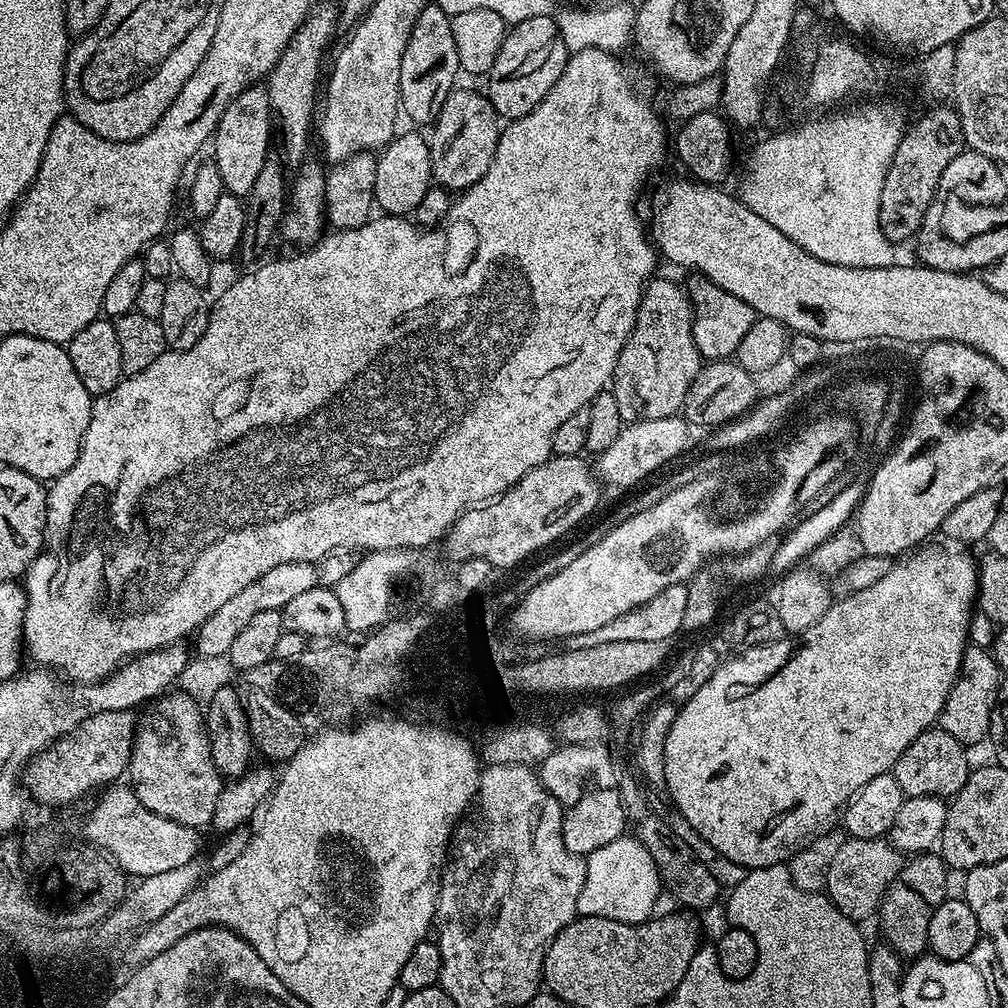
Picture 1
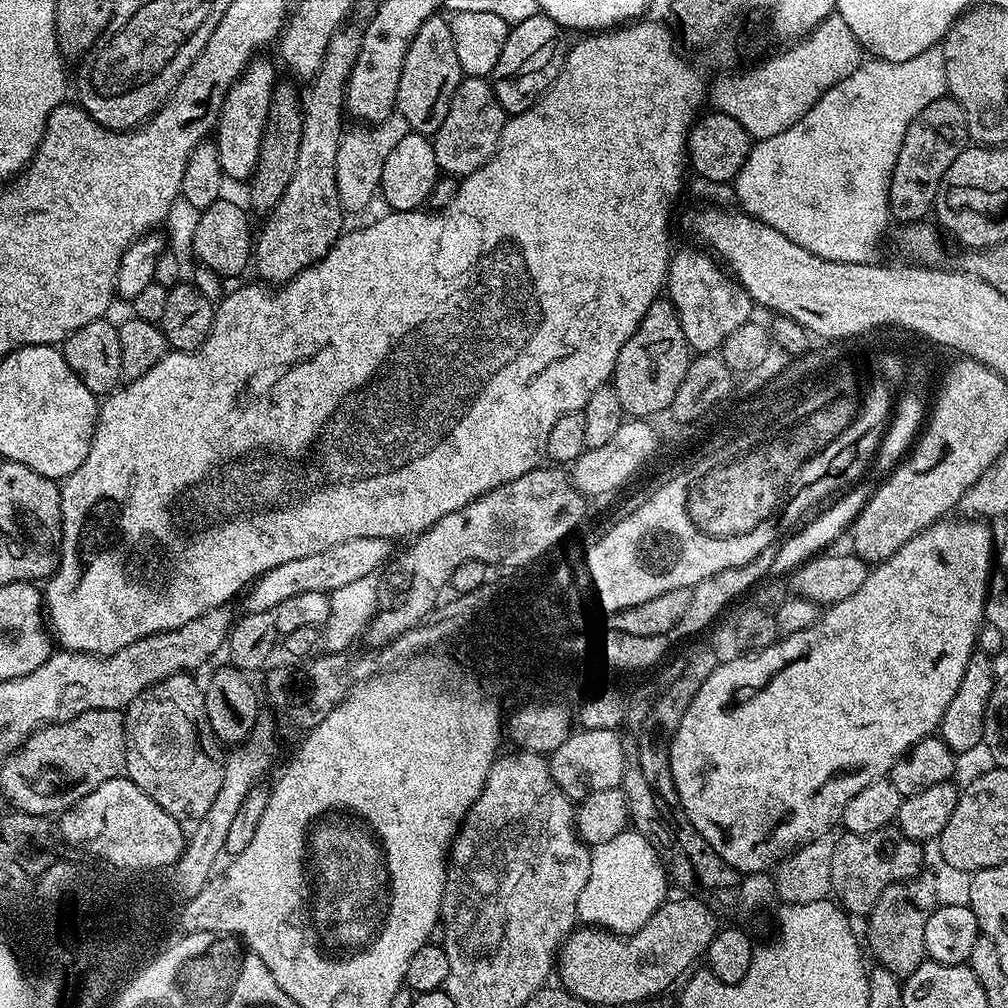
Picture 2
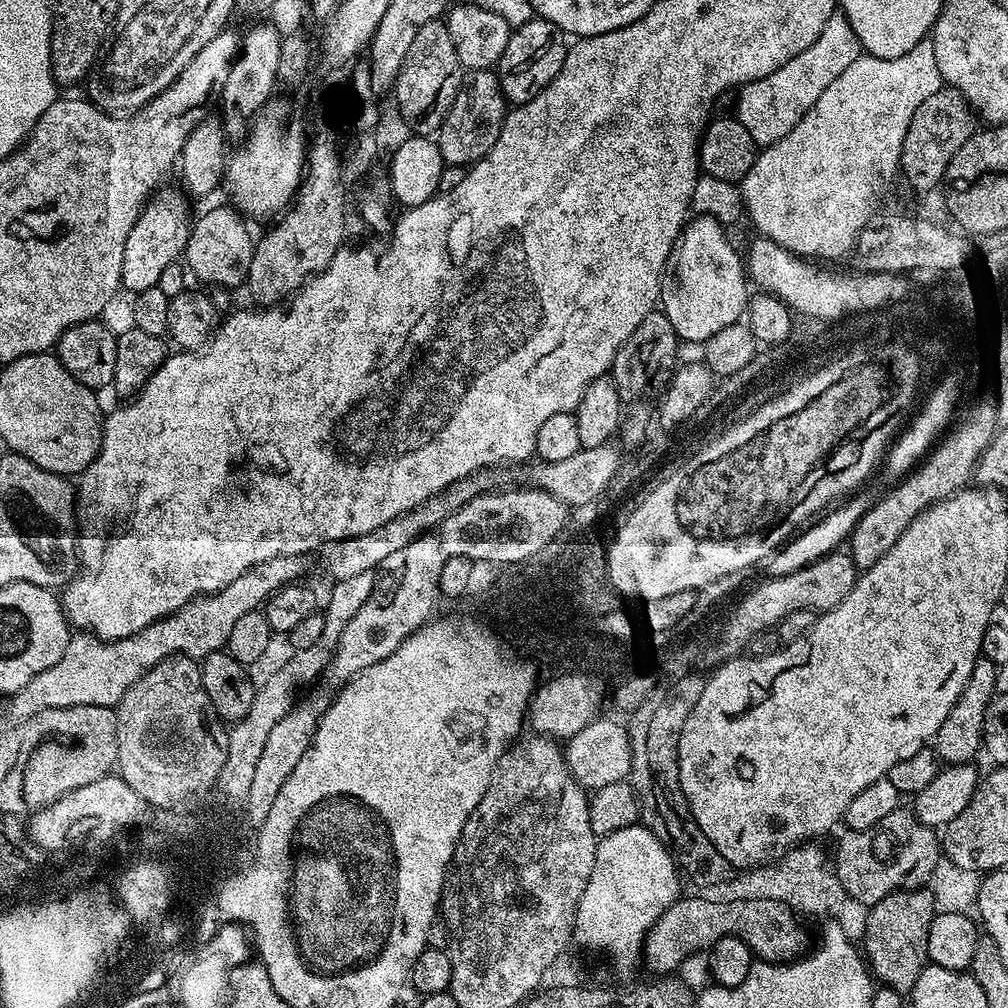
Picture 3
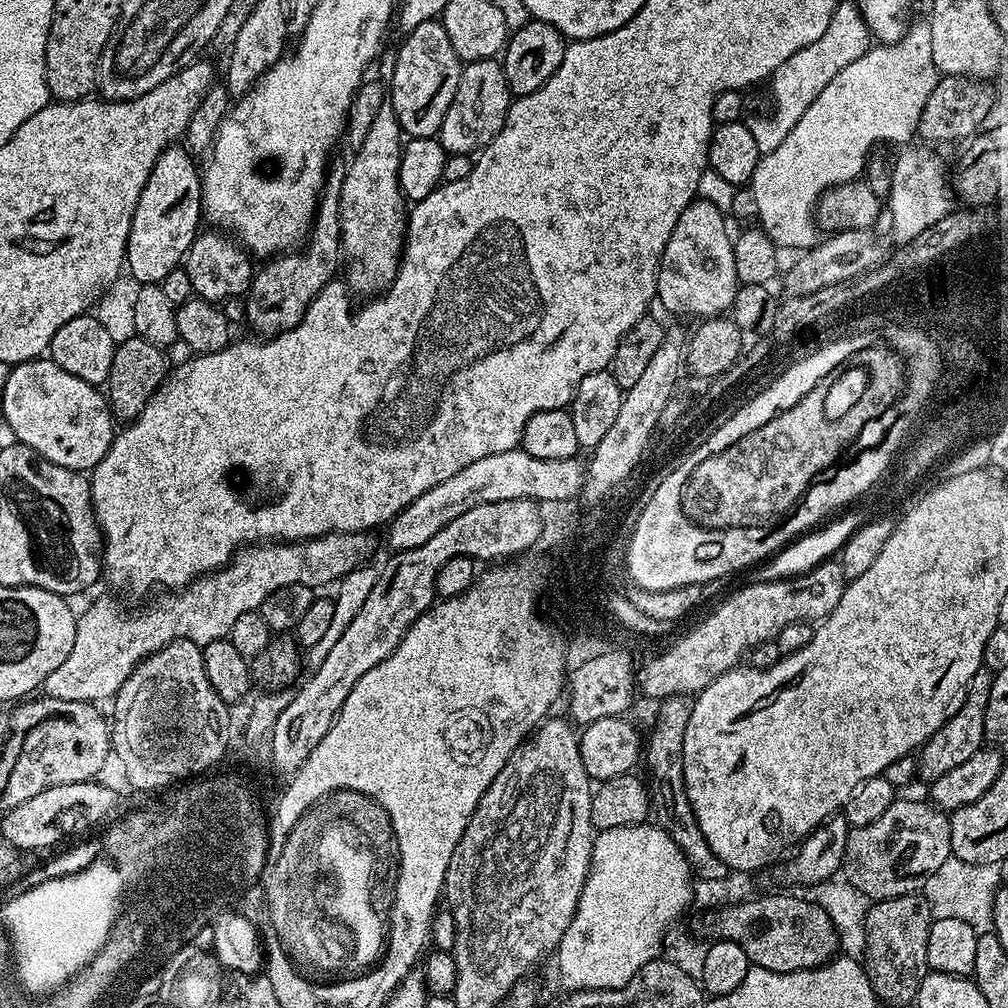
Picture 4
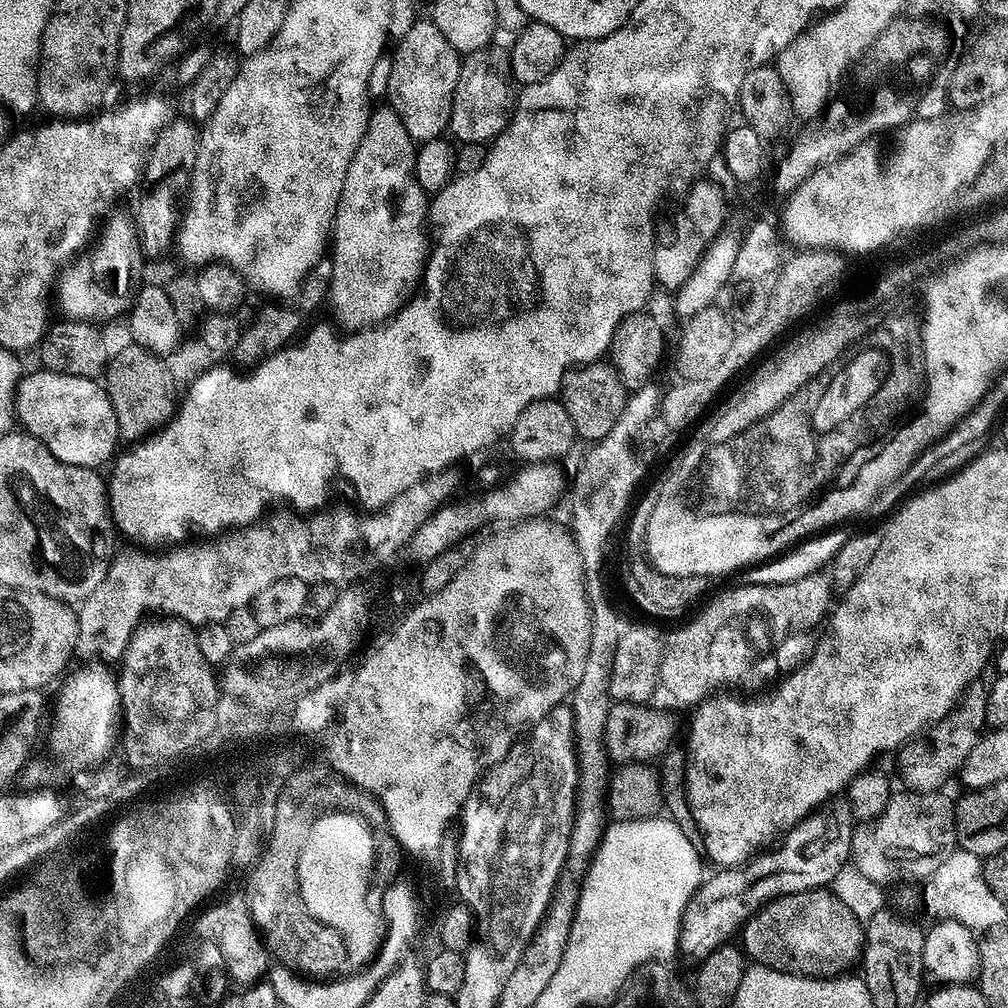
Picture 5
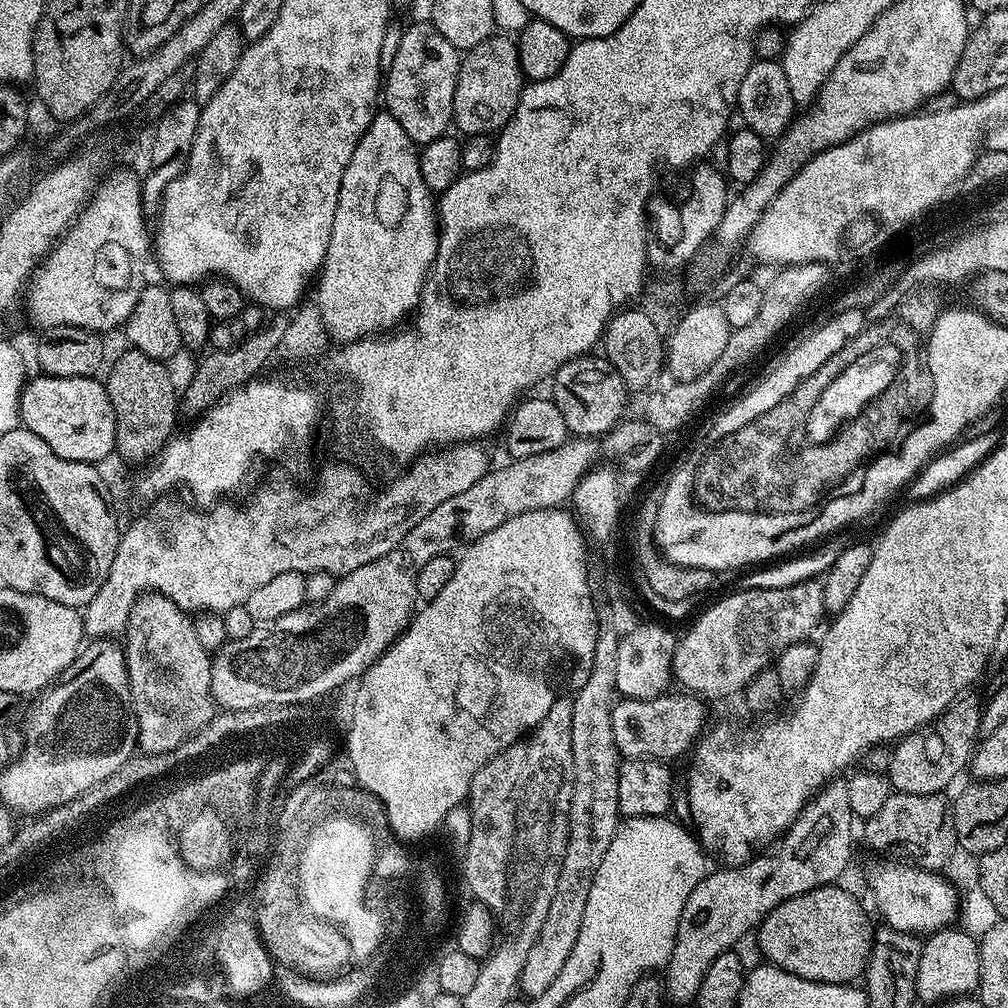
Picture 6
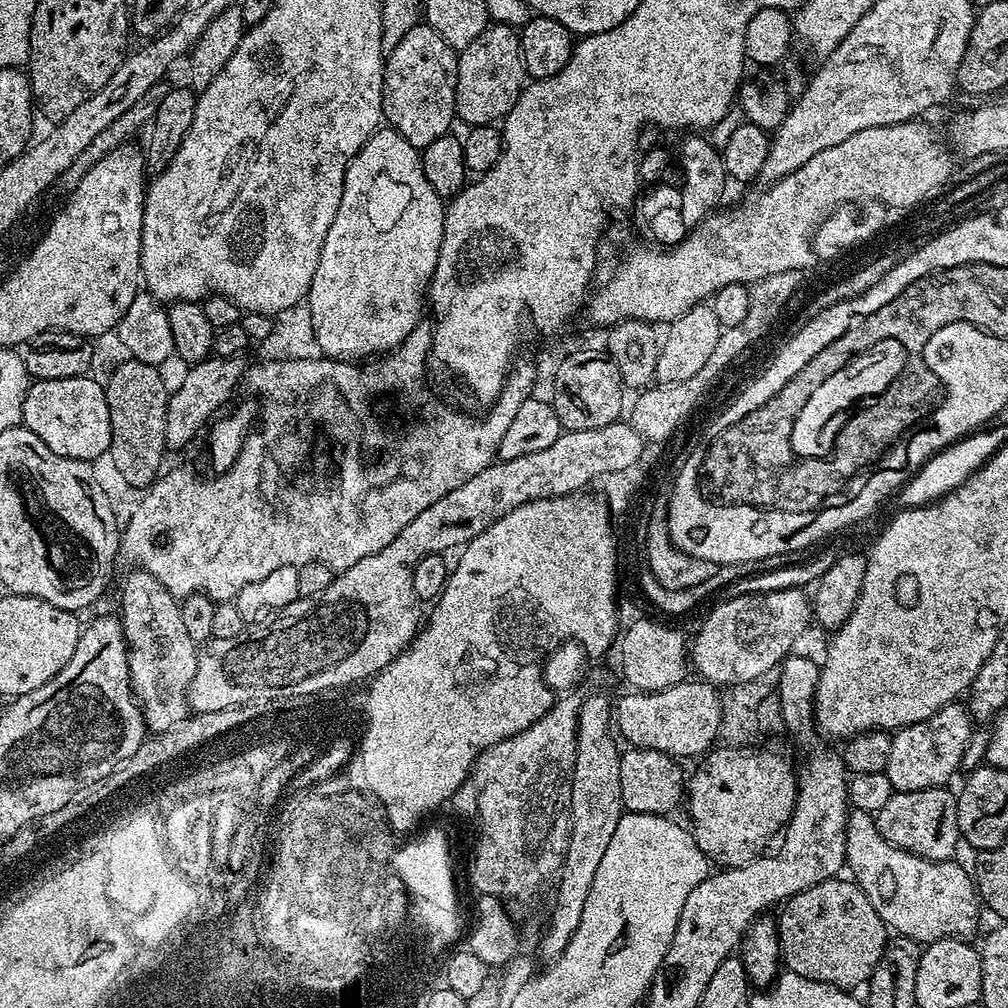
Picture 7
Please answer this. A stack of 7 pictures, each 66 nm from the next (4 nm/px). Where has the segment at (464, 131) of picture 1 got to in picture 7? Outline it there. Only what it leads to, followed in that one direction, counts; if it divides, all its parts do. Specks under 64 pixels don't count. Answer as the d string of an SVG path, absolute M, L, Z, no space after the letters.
M499 22L489 23L486 30L482 30L482 34L478 34L478 38L474 38L474 42L470 42L470 46L459 49L458 52L458 78L456 79L456 110L459 119L465 120L465 125L475 126L478 124L496 124L503 121L504 117L508 115L508 111L514 106L514 102L520 96L522 85L525 83L526 73L524 70L524 63L520 57L520 34L513 25L501 24Z

